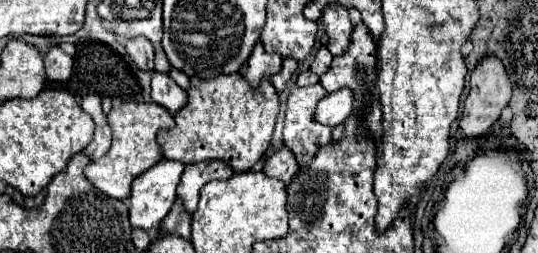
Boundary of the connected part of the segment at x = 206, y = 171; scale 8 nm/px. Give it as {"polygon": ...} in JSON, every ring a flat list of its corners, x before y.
{"polygon":[[202,161,194,165,186,165,182,179,178,183,178,199,182,201,184,209,190,213,190,209,196,209,200,189,214,179,226,179,232,177,234,171,222,163,222,161]]}

